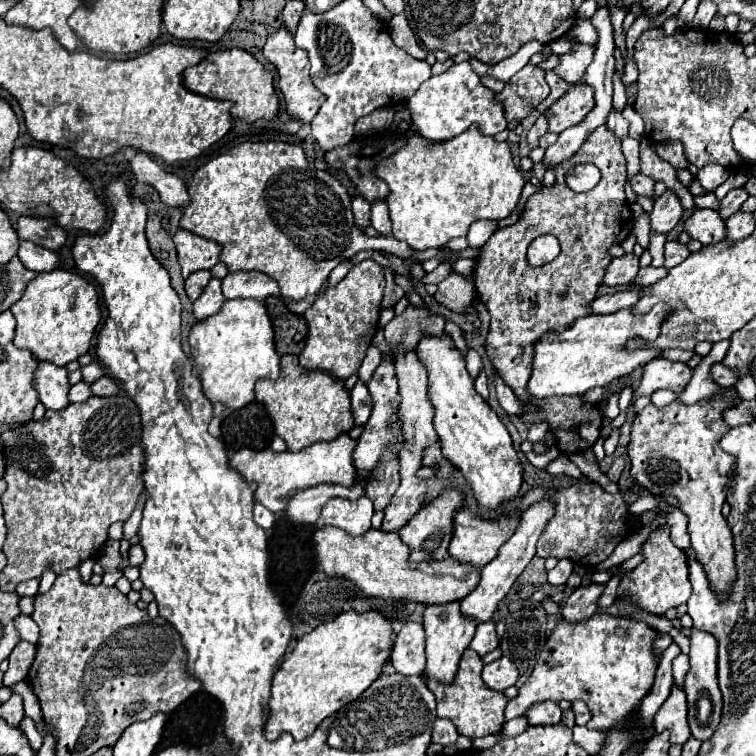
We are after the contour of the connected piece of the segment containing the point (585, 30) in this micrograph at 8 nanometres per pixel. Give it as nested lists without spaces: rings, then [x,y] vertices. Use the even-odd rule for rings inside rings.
[[[577,19],[575,25],[571,27],[571,35],[575,35],[579,43],[597,45],[597,31],[589,19]]]

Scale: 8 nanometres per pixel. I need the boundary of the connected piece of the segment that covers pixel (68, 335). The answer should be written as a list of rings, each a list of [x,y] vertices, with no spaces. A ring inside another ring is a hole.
[[[55,269],[39,273],[25,289],[25,295],[11,307],[11,313],[17,319],[15,347],[33,351],[39,361],[65,367],[69,361],[77,361],[85,355],[91,347],[91,339],[99,325],[99,297],[95,285],[81,275]]]

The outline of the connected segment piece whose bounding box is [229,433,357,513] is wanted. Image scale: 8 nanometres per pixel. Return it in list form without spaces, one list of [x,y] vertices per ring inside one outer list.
[[[347,433],[339,435],[337,439],[325,443],[313,443],[309,447],[303,447],[301,451],[283,451],[275,453],[273,449],[263,449],[263,451],[253,451],[253,449],[239,449],[229,457],[229,465],[241,473],[241,477],[247,483],[255,483],[255,501],[265,505],[273,513],[285,511],[289,499],[307,489],[315,487],[319,483],[339,483],[343,487],[353,487],[357,483],[357,473],[353,465],[353,449],[355,449],[355,439],[351,439]]]

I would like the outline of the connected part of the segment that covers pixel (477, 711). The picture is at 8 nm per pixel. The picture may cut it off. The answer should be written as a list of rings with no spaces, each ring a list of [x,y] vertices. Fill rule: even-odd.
[[[467,649],[463,653],[461,665],[459,665],[459,675],[455,675],[455,683],[451,687],[439,687],[439,683],[427,683],[429,691],[435,695],[437,699],[437,715],[451,719],[453,725],[457,727],[459,735],[465,737],[485,737],[485,735],[497,735],[503,729],[503,711],[507,705],[507,697],[499,691],[489,689],[483,679],[481,679],[481,669],[483,669],[483,661],[481,657]]]

